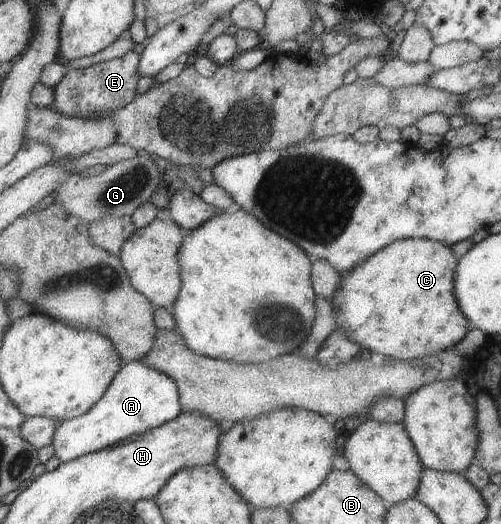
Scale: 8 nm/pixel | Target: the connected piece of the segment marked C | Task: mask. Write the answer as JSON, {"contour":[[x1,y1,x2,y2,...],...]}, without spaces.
{"contour":[[407,238,392,241,351,268,341,279,331,303,334,306,337,329,359,347,381,353,387,359,412,360,441,349,453,348,471,328,468,319,460,310,454,294,454,269,458,260,451,247,437,240]]}

